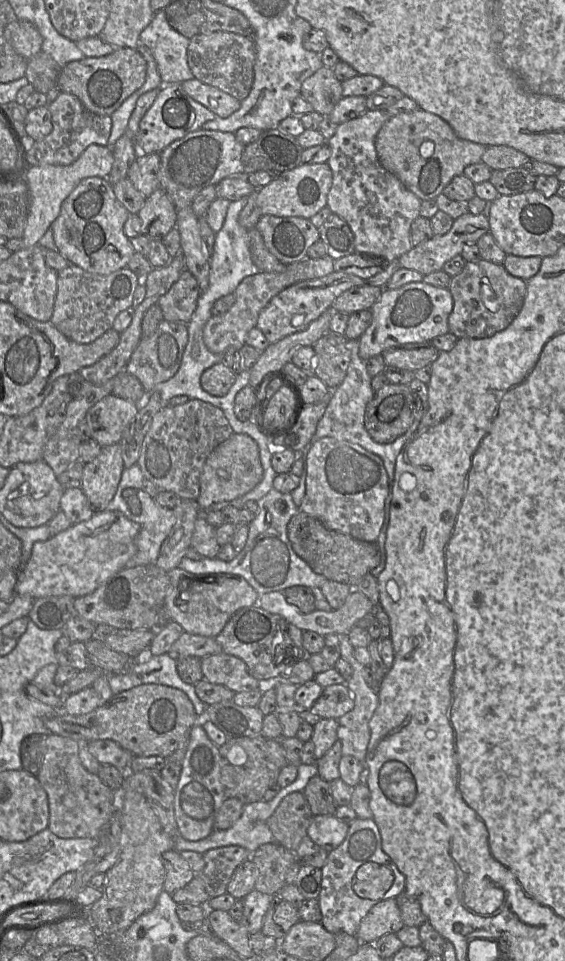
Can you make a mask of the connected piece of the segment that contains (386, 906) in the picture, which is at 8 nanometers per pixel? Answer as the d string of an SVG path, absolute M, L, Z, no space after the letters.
M396 898L379 901L362 919L357 931L361 943L374 944L386 934L396 934L404 926Z

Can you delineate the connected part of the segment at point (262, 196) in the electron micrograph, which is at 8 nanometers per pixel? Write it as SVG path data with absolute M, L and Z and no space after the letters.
M327 163L301 164L279 174L273 181L257 189L257 204L263 215L300 217L310 219L327 206L328 192L332 185L332 172Z

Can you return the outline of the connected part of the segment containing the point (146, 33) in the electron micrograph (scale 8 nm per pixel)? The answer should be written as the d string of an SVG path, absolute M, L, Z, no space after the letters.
M164 10L155 12L150 24L141 32L139 45L146 46L152 53L163 85L181 84L194 79L187 62L187 49L190 39L174 30L168 23Z

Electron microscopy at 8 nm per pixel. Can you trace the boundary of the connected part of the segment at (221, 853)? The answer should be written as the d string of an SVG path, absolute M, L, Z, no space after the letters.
M238 845L223 846L202 854L204 867L197 874L209 896L213 898L226 892L227 884L234 870L243 861L250 858L251 853Z

